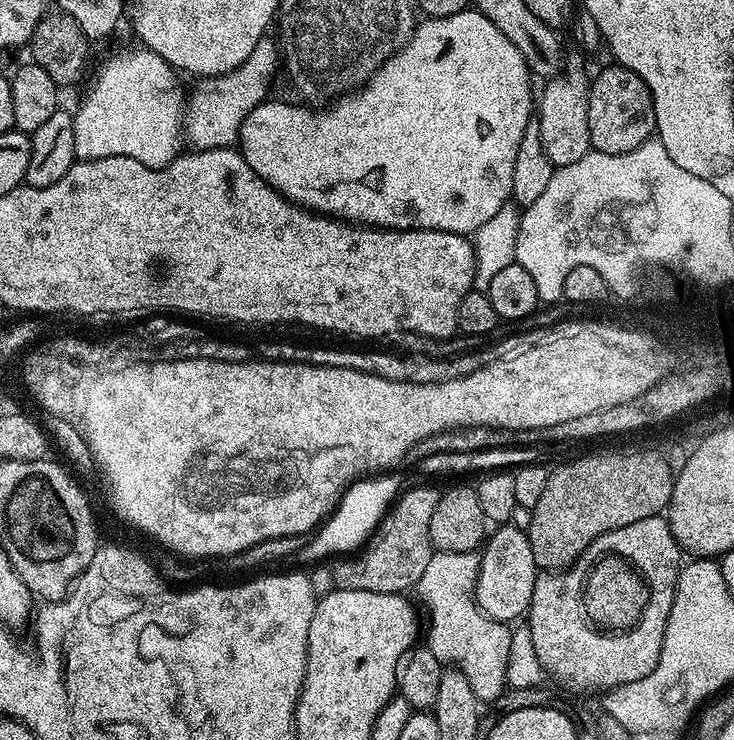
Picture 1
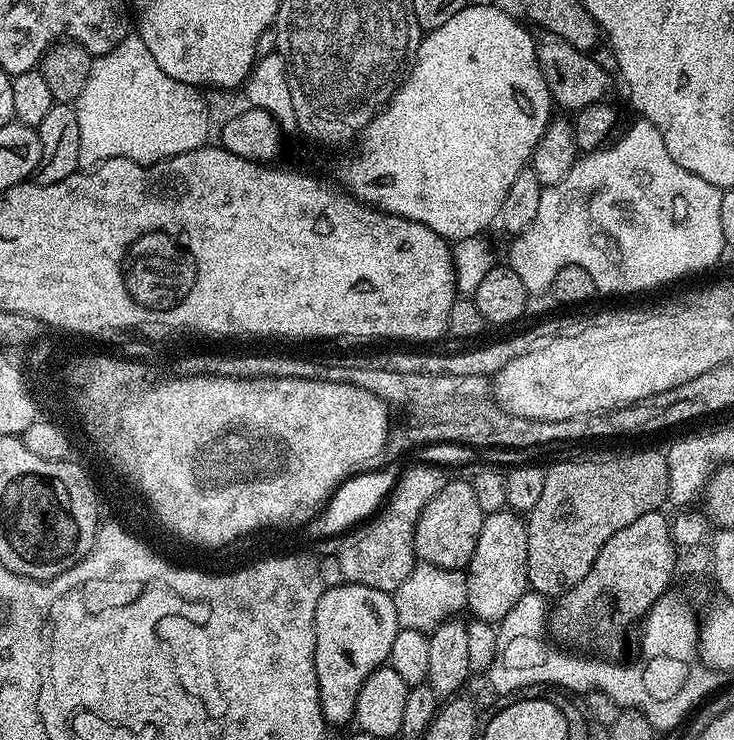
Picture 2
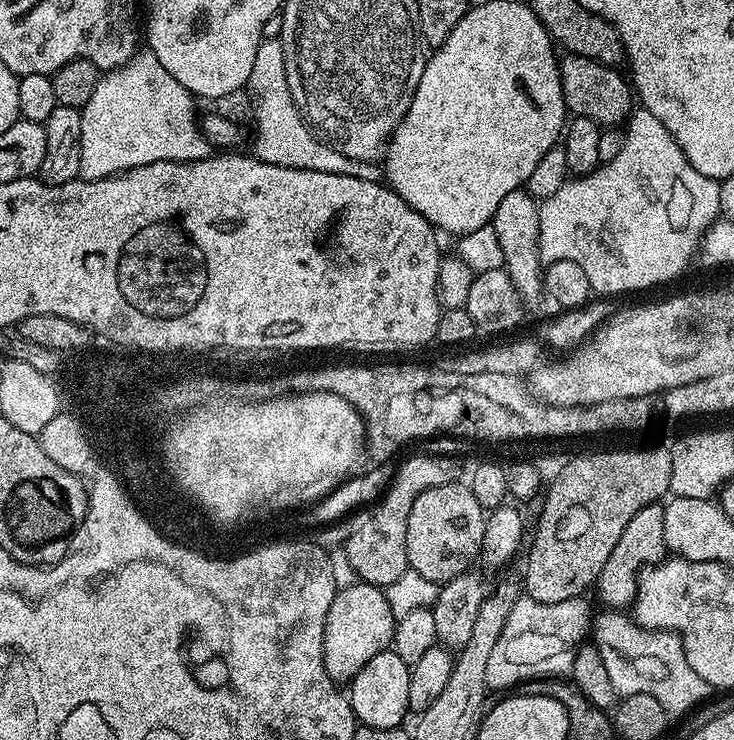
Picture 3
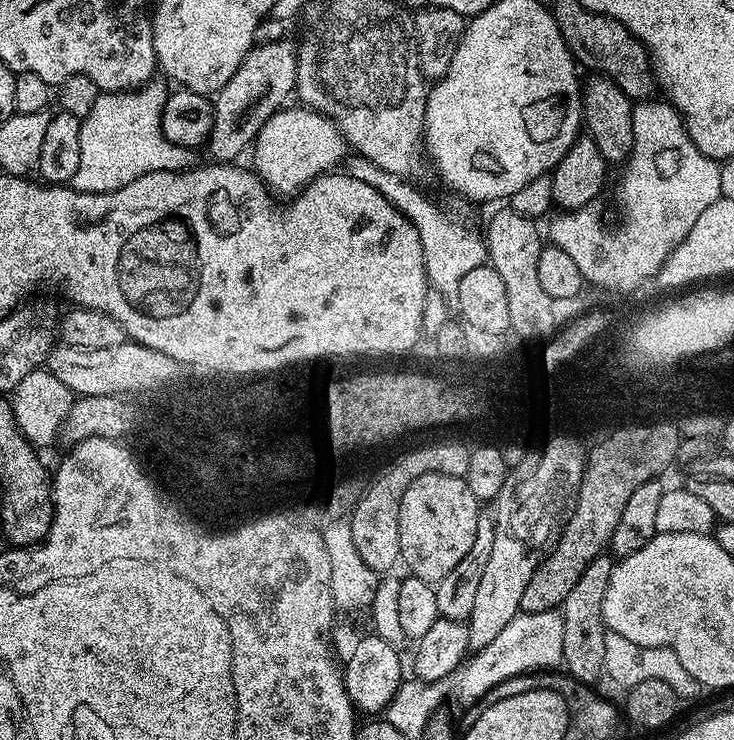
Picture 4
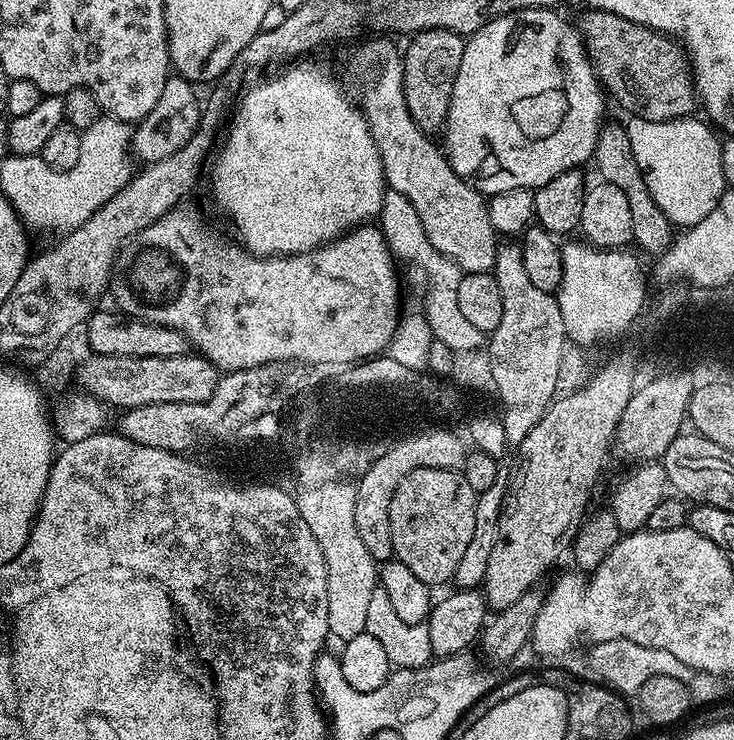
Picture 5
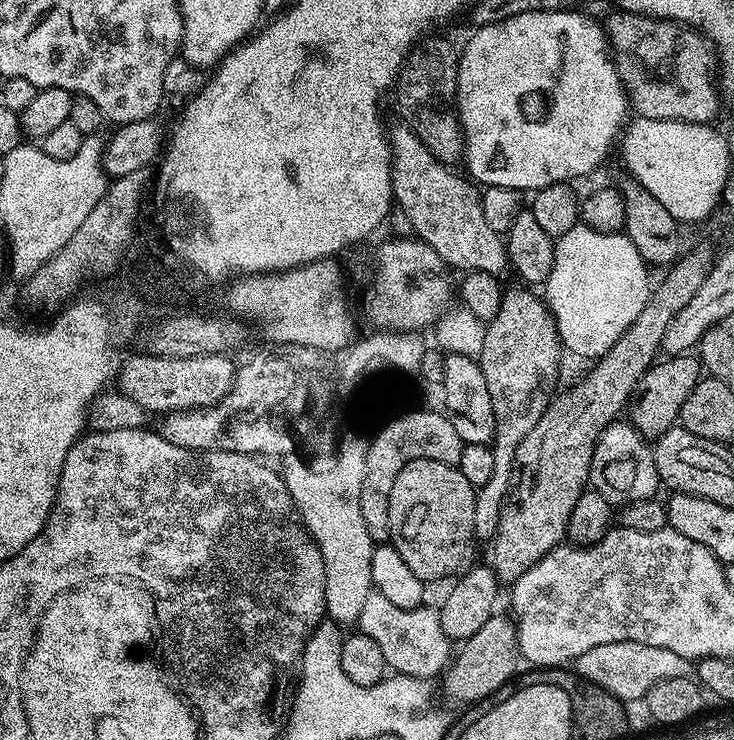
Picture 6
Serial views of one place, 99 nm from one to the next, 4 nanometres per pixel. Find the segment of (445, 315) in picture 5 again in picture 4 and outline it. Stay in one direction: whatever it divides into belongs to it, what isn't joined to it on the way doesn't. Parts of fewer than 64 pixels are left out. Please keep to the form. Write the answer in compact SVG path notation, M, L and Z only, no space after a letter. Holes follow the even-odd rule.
M359 154L351 155L345 161L344 170L348 176L374 186L418 230L419 241L422 242L423 264L426 266L429 285L435 293L445 298L455 297L463 275L470 274L478 266L487 263L488 247L483 235L450 220L438 205L412 184L411 179L383 170Z

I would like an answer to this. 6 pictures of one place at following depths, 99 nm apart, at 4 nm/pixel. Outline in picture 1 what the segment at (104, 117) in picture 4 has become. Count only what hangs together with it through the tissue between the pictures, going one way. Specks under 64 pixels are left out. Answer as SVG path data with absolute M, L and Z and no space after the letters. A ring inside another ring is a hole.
M143 46L135 47L124 48L105 58L104 65L96 72L92 89L85 94L80 109L75 109L74 150L77 161L121 156L134 158L134 162L142 162L142 166L165 168L181 155L183 144L186 144L186 88L184 92L176 69L158 58L158 54Z

